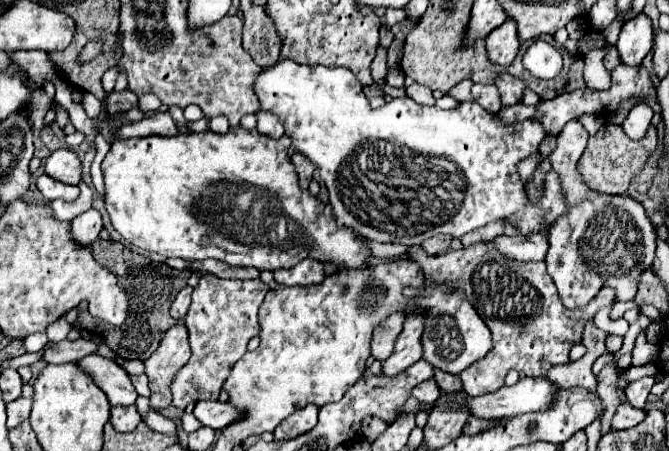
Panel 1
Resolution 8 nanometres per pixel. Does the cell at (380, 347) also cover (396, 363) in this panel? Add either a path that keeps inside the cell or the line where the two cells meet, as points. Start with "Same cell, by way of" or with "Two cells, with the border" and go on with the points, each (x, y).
Two cells, with the border (383, 362), (392, 355), (395, 341), (403, 330), (404, 320), (408, 317), (408, 312)

